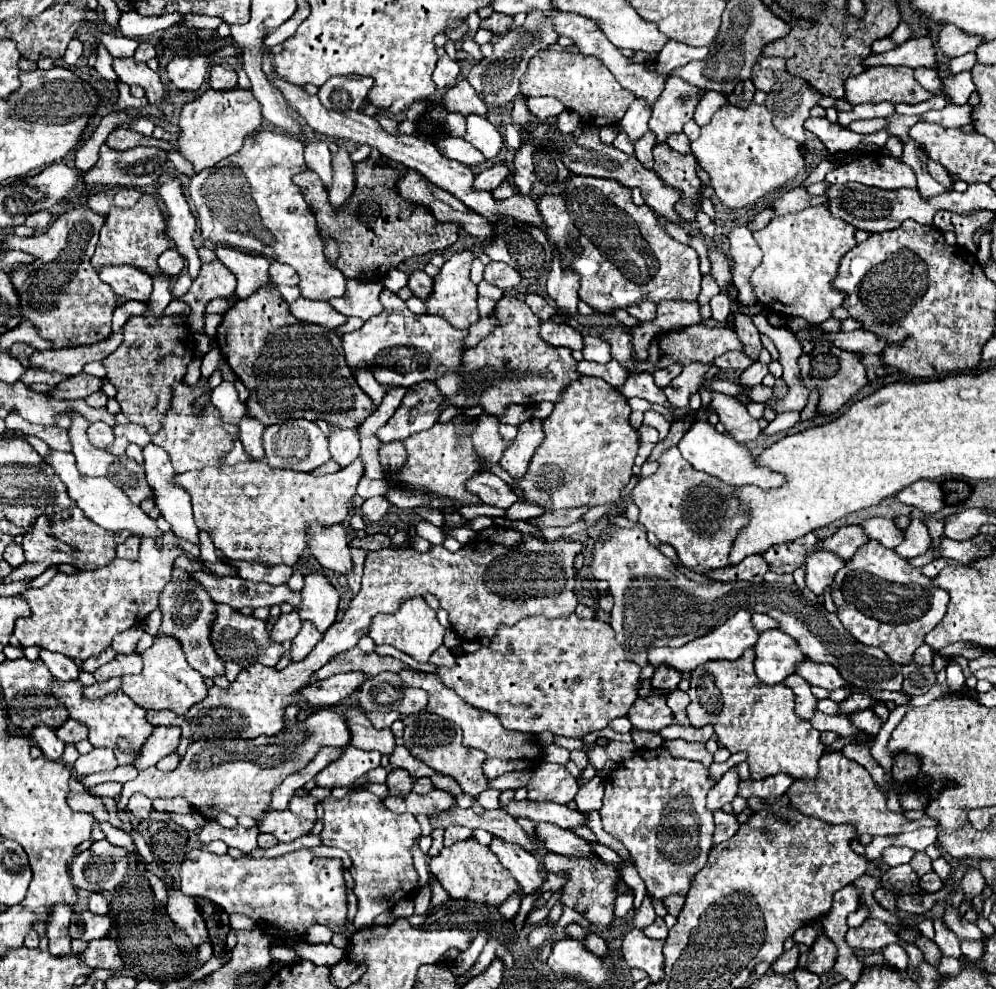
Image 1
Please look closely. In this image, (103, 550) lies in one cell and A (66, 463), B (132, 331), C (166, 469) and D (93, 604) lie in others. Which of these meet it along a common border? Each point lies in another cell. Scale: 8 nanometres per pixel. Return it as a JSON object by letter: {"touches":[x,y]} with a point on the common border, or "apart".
{"A":{"touches":[92,521]},"B":"apart","C":"apart","D":{"touches":[97,567]}}

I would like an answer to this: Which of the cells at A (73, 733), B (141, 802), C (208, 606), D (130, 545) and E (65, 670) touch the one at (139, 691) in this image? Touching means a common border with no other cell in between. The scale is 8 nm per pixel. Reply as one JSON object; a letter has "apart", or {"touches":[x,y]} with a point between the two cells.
{"A":"apart","B":"apart","C":{"touches":[183,653]},"D":"apart","E":"apart"}

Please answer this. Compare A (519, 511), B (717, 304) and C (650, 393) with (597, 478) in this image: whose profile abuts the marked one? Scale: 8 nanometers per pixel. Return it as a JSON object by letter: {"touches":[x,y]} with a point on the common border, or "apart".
{"A":{"touches":[534,503]},"B":"apart","C":{"touches":[622,394]}}

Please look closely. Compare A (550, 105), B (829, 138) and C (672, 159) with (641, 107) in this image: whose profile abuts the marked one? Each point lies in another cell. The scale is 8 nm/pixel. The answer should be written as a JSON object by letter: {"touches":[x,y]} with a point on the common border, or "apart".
{"A":"apart","B":"apart","C":"apart"}

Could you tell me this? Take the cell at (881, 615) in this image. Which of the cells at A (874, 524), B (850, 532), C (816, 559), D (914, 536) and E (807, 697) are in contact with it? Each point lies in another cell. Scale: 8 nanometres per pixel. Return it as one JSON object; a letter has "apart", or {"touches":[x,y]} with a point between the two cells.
{"A":{"touches":[882,544]},"B":{"touches":[858,550]},"C":{"touches":[835,573]},"D":{"touches":[900,554]},"E":"apart"}

